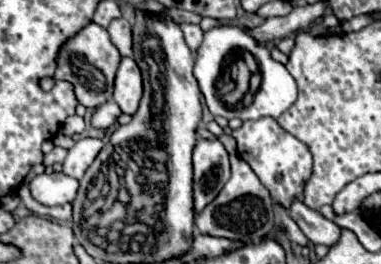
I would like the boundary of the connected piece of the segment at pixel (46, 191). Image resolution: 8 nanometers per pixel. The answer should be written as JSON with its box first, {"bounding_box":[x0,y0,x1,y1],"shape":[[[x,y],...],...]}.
{"bounding_box":[29,173,79,207],"shape":[[[41,173],[31,179],[29,187],[31,187],[31,195],[39,203],[55,207],[55,205],[73,203],[79,189],[79,179],[69,177],[65,173],[51,173],[51,175]]]}

